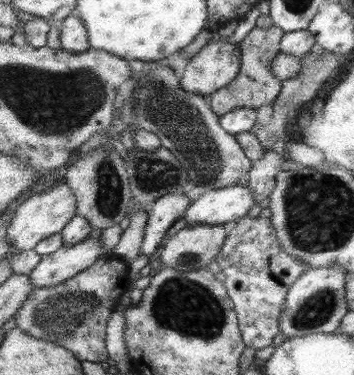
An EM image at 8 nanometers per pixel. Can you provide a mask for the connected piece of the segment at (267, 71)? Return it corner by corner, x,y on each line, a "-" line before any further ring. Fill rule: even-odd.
275,24
267,29
255,26
239,43
242,65
238,75
226,87
214,91
207,97
211,110
217,116
221,117
238,108
248,108
256,111
261,106
270,105
277,100
281,89
281,81
277,80
275,75
272,75
271,62
280,53
280,42
284,34
285,32

